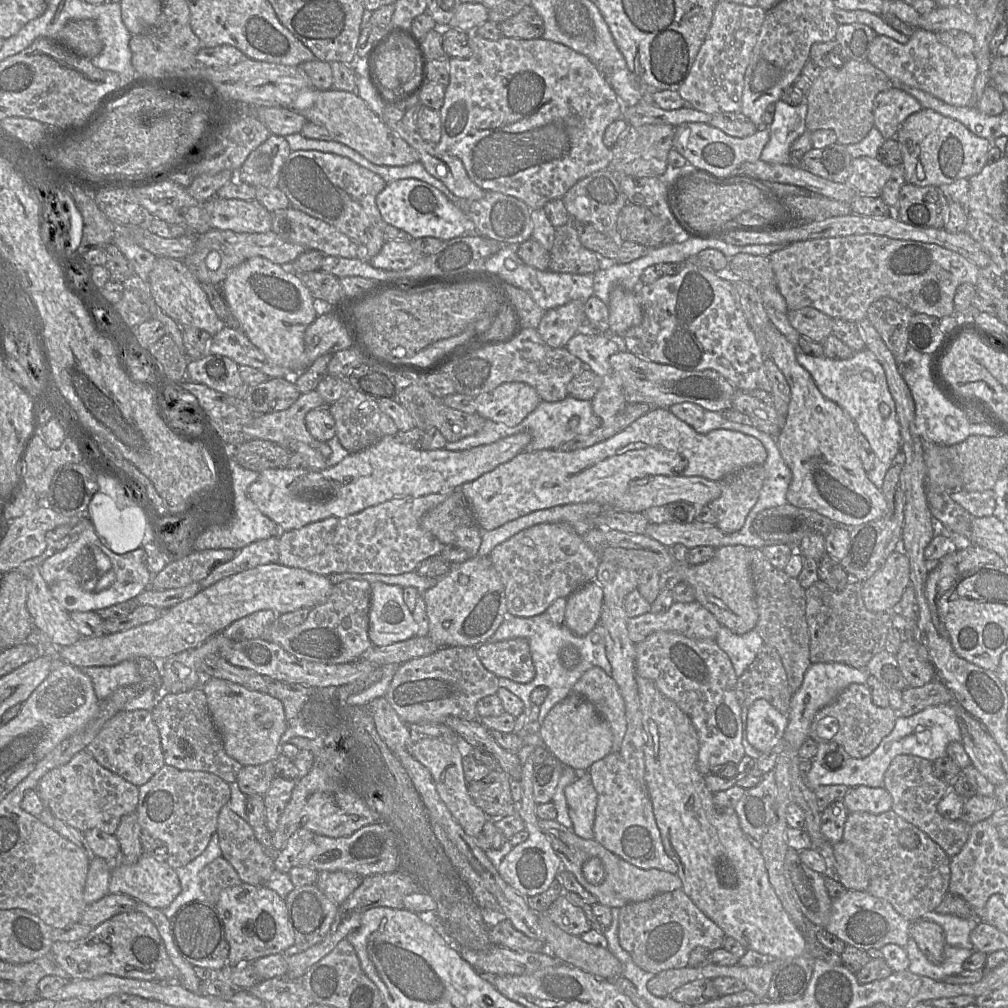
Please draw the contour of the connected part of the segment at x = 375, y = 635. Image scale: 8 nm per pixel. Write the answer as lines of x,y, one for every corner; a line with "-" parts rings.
371,584
369,638
374,646
387,646
417,636
418,624
404,602
403,588
395,584

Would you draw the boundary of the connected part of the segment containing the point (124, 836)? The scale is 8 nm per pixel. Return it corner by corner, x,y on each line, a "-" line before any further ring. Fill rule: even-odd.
136,811
124,815
119,822
114,836
120,846
117,863
134,864
143,854
140,842
141,826
138,823

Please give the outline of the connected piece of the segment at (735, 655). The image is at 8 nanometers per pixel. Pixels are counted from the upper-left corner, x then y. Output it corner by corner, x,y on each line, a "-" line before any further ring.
721,626
715,641
718,647
728,655
737,678
755,660
760,648
764,645
764,641
755,629
737,635
724,626

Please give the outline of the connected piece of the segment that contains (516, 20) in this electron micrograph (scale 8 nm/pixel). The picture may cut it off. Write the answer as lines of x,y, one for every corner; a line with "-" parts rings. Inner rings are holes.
530,5
499,24
503,37
516,39
538,39
543,36
544,23
541,16

